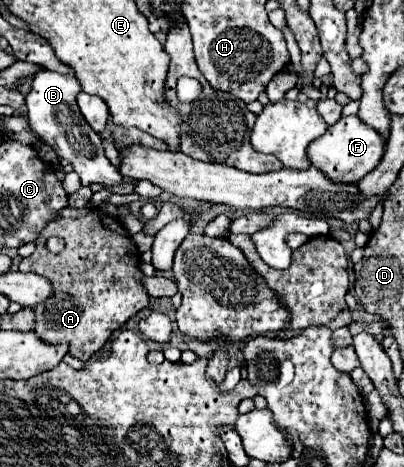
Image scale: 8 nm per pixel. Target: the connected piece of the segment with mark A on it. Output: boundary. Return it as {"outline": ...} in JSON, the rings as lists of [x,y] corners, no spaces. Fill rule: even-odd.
{"outline":[[[94,207],[88,213],[72,219],[60,217],[50,221],[36,239],[36,251],[20,261],[20,271],[46,275],[52,279],[54,295],[48,303],[34,307],[36,327],[34,331],[52,341],[68,341],[70,353],[82,361],[88,361],[130,317],[148,307],[150,295],[142,285],[144,273],[140,271],[140,251],[132,241],[126,227],[112,215]],[[58,235],[66,241],[62,253],[46,251],[48,237]]]}

